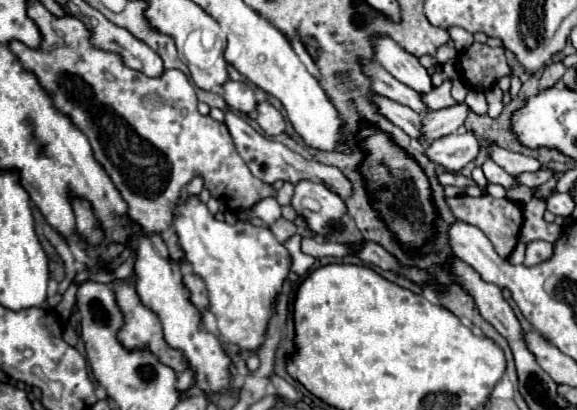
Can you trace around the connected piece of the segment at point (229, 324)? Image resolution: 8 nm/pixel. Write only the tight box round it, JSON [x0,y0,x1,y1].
[172,198,290,352]

